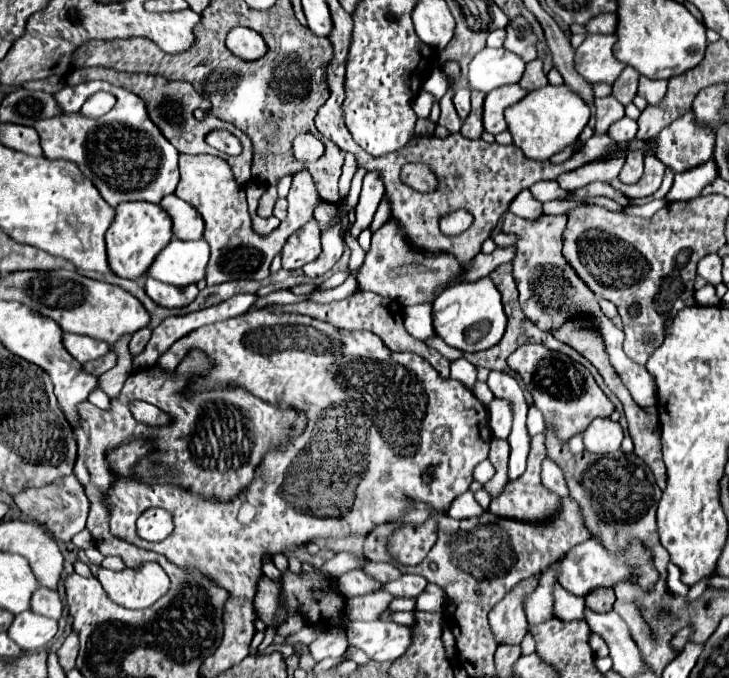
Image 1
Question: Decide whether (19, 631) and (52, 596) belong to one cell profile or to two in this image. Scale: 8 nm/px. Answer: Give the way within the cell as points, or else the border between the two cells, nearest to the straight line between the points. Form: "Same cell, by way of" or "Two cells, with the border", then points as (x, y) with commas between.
Two cells, with the border (31, 609), (36, 614), (52, 618)

